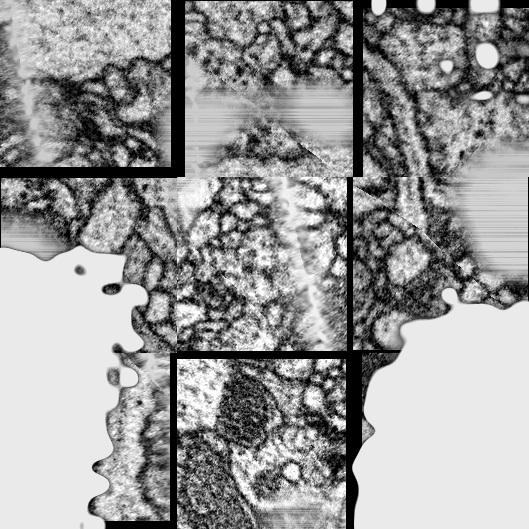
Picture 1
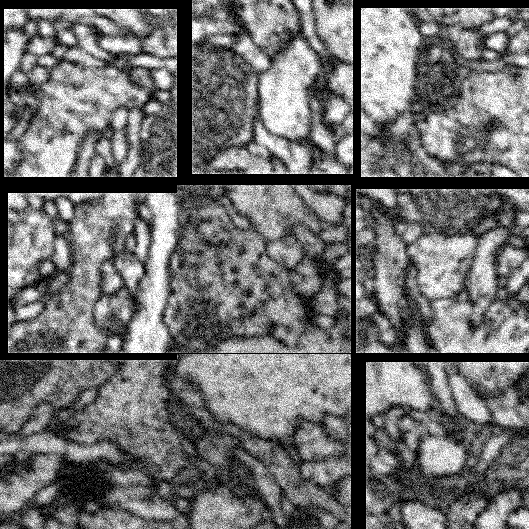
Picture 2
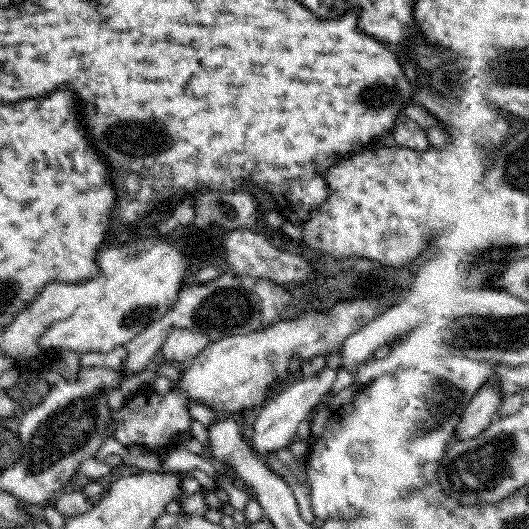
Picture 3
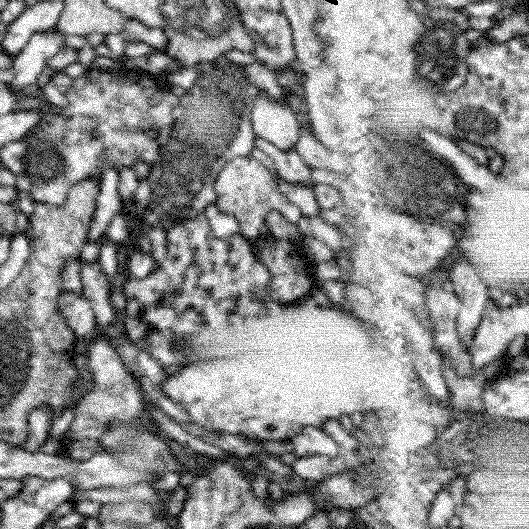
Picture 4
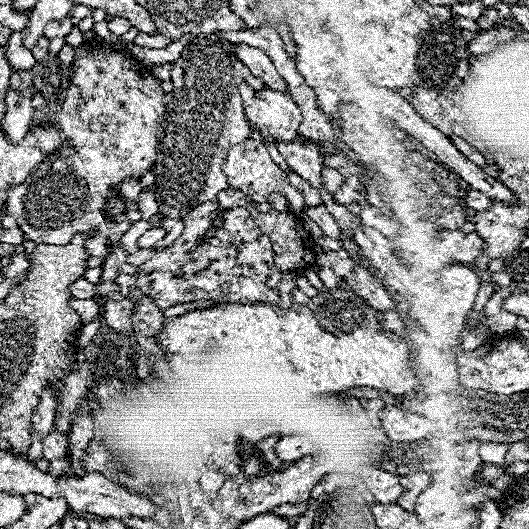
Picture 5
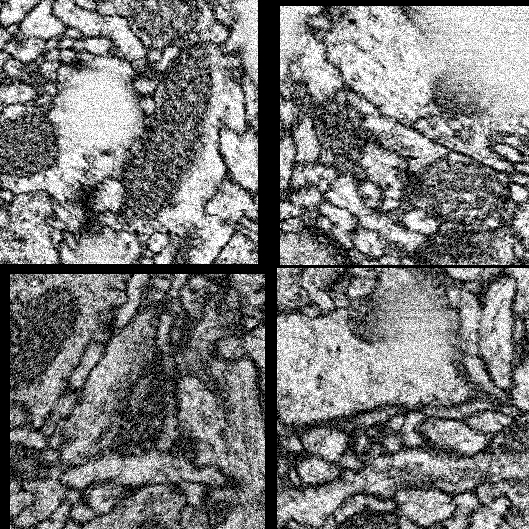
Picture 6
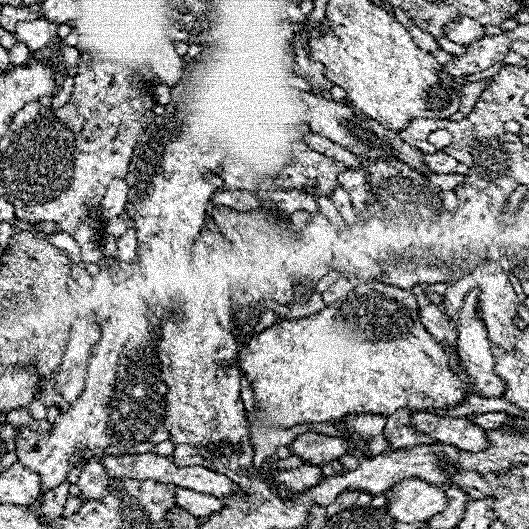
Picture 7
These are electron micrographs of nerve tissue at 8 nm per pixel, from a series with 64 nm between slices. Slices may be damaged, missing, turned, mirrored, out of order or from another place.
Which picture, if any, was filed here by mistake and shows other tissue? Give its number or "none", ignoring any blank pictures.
3

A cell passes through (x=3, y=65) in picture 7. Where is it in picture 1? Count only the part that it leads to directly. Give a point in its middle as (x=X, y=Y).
(x=181, y=285)

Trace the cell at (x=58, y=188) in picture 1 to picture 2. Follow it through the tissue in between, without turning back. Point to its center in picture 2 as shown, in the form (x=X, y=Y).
(x=245, y=47)

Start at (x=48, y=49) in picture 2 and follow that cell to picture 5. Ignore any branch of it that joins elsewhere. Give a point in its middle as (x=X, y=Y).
(x=59, y=29)

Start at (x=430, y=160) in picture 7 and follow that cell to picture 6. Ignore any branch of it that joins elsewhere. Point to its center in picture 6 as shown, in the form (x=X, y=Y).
(x=507, y=152)

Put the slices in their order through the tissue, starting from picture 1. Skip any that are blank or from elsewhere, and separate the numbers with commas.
1, 2, 4, 5, 6, 7

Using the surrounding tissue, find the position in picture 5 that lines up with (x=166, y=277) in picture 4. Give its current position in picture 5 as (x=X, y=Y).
(x=182, y=241)

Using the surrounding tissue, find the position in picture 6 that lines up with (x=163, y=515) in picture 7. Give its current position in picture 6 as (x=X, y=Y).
(x=176, y=516)

